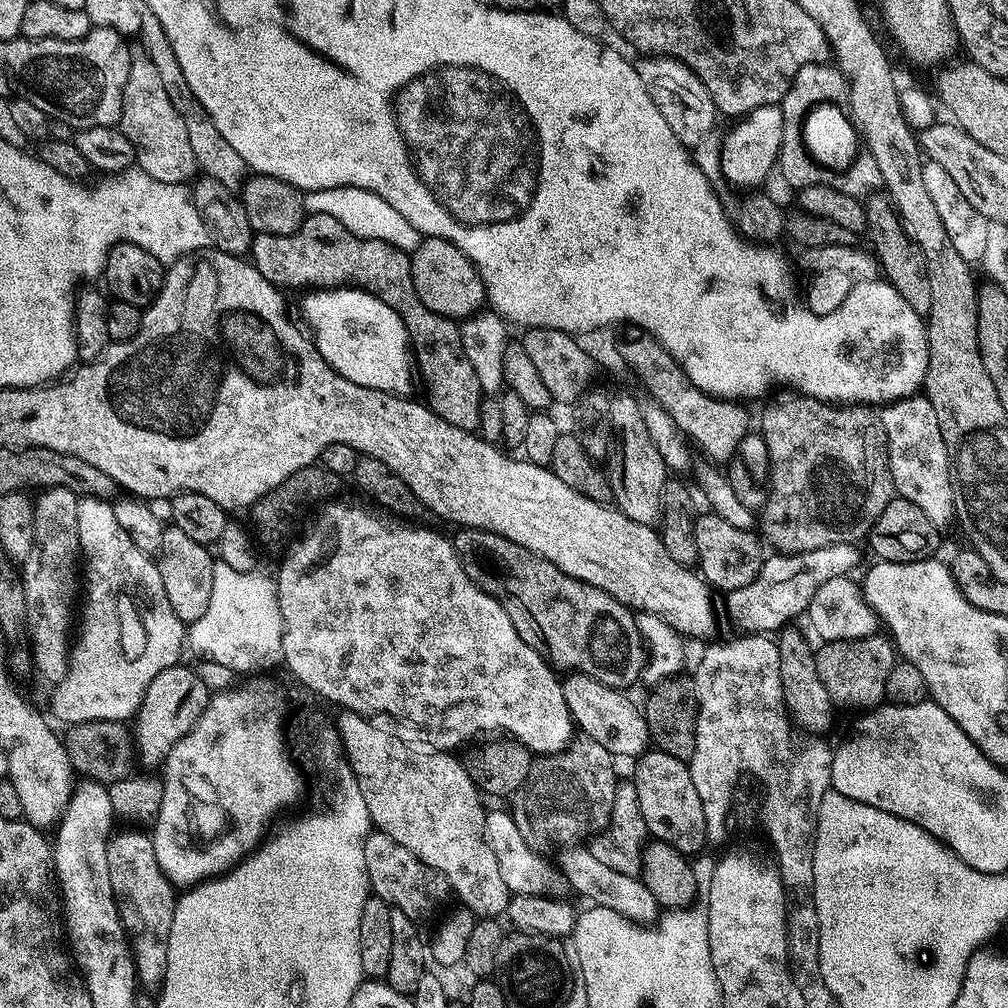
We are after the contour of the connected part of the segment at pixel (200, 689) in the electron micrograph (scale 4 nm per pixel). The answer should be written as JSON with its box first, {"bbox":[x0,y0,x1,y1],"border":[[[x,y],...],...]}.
{"bbox":[134,663,210,770],"border":[[[183,663],[176,664],[173,668],[164,668],[150,682],[146,694],[140,703],[134,717],[134,734],[138,747],[138,760],[145,764],[145,769],[152,770],[155,766],[163,765],[164,759],[170,754],[172,747],[187,734],[194,722],[202,718],[202,710],[206,710],[210,699],[210,690],[206,682],[196,672],[195,667],[184,668]]]}

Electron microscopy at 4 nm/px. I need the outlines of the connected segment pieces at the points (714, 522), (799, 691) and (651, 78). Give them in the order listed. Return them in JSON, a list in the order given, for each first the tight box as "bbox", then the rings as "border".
[{"bbox":[694,510,766,594],"border":[[[711,510],[705,516],[695,517],[694,538],[696,539],[696,564],[699,575],[709,589],[727,594],[754,582],[758,570],[763,566],[766,552],[760,549],[753,531],[740,530],[730,526],[725,519],[715,515]]]},{"bbox":[775,626,834,734],"border":[[[785,626],[775,637],[780,659],[780,677],[782,678],[782,694],[788,715],[797,729],[808,734],[824,734],[832,724],[834,705],[830,694],[826,694],[826,686],[822,686],[822,678],[818,678],[816,665],[816,648],[795,626]]]},{"bbox":[635,56,718,146],"border":[[[665,56],[640,58],[635,61],[635,66],[638,78],[642,78],[642,86],[646,86],[650,98],[654,98],[654,106],[658,106],[662,118],[666,118],[680,143],[685,146],[702,143],[718,121],[718,113],[712,95],[700,79],[685,64]]]}]

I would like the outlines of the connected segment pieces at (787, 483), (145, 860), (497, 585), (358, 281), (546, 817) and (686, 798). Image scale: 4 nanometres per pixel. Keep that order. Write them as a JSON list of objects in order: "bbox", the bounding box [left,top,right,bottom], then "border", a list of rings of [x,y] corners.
[{"bbox":[758,390,894,554],"border":[[[780,390],[780,393],[765,406],[764,413],[760,416],[758,432],[766,442],[772,466],[768,501],[759,513],[758,520],[761,525],[764,523],[764,532],[768,535],[769,542],[776,547],[773,549],[777,553],[787,554],[790,552],[818,550],[822,546],[830,546],[831,544],[856,544],[860,542],[860,539],[863,541],[869,535],[872,527],[878,522],[878,518],[882,517],[882,512],[886,510],[887,504],[894,497],[892,475],[888,465],[888,436],[882,430],[882,422],[875,407],[862,404],[829,402],[797,390]]]},{"bbox":[106,832,177,990],"border":[[[120,832],[108,841],[106,850],[106,866],[110,866],[110,886],[114,890],[116,909],[124,932],[132,945],[132,957],[136,963],[136,979],[145,989],[156,990],[164,982],[166,972],[166,950],[170,942],[170,922],[174,922],[174,906],[177,889],[166,878],[162,866],[158,864],[158,854],[154,852],[151,835],[144,832]]]},{"bbox":[454,528,646,690],"border":[[[477,528],[457,533],[454,536],[457,552],[467,554],[471,548],[481,548],[496,559],[504,573],[489,578],[487,591],[500,601],[506,614],[510,614],[510,622],[514,622],[514,630],[518,630],[521,638],[536,652],[546,653],[557,669],[585,672],[590,678],[621,690],[641,679],[646,649],[642,628],[639,623],[636,625],[633,609],[586,582],[562,574],[562,570],[541,556],[535,556],[504,536]]]},{"bbox":[250,212,482,432],"border":[[[313,212],[305,215],[302,226],[294,230],[294,234],[262,234],[255,233],[252,237],[250,249],[250,262],[272,284],[285,286],[290,284],[296,288],[302,284],[313,289],[343,288],[351,286],[360,288],[364,292],[374,294],[390,306],[402,318],[402,322],[408,331],[408,343],[414,357],[418,376],[428,383],[428,397],[426,403],[438,418],[450,422],[450,426],[458,426],[467,432],[476,432],[479,426],[479,408],[482,401],[482,393],[478,386],[478,374],[474,374],[474,366],[470,366],[470,358],[466,358],[466,350],[462,350],[461,325],[449,316],[438,314],[418,298],[418,290],[414,290],[414,278],[412,277],[412,257],[401,248],[390,246],[386,242],[367,240],[356,236],[338,218],[330,218],[330,214],[318,214]]]},{"bbox":[510,735,617,854],"border":[[[577,735],[562,752],[533,759],[526,782],[510,797],[510,811],[518,834],[539,854],[547,848],[564,848],[587,836],[599,837],[612,823],[617,761],[594,738]]]},{"bbox":[635,750,709,858],"border":[[[659,750],[645,752],[635,764],[638,806],[642,806],[642,818],[646,818],[649,837],[674,846],[674,850],[689,858],[703,853],[704,840],[709,839],[706,814],[702,814],[704,803],[702,798],[698,798],[698,790],[694,790],[694,778],[690,778],[688,764]]]}]

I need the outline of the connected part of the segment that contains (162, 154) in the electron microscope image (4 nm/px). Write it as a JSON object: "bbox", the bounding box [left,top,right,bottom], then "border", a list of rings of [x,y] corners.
{"bbox":[118,54,197,184],"border":[[[144,54],[133,55],[130,62],[118,127],[134,146],[139,171],[150,174],[150,178],[158,178],[158,182],[188,184],[197,175],[196,155],[186,134],[186,122],[182,122],[182,114],[174,110],[166,95],[166,86],[162,86],[162,78],[158,78],[158,70]]]}

